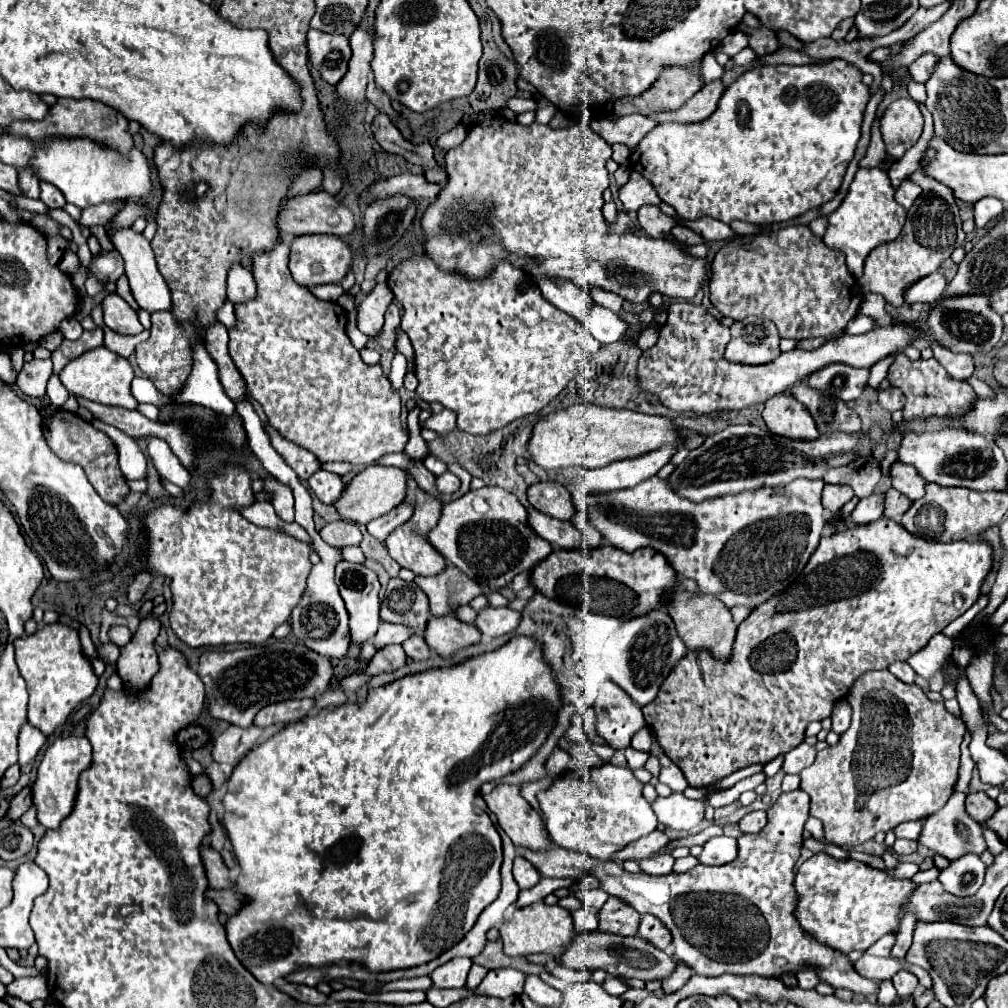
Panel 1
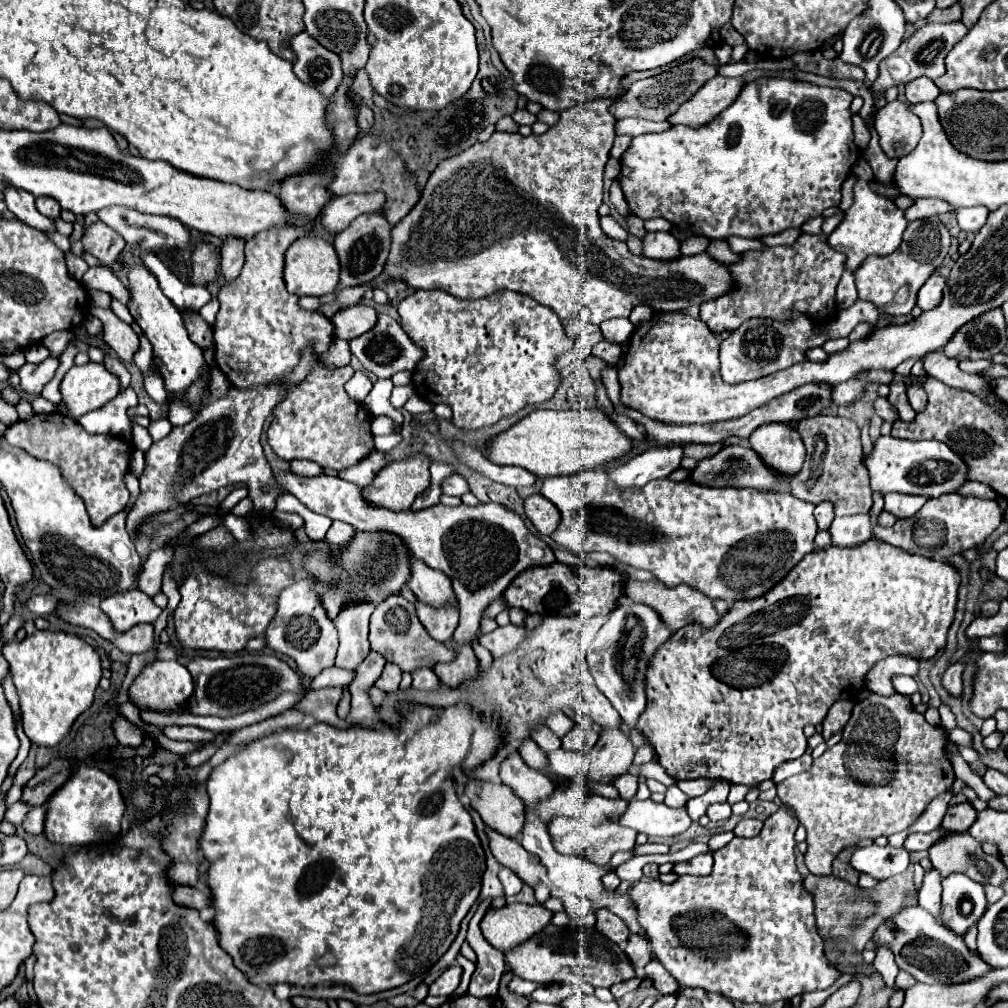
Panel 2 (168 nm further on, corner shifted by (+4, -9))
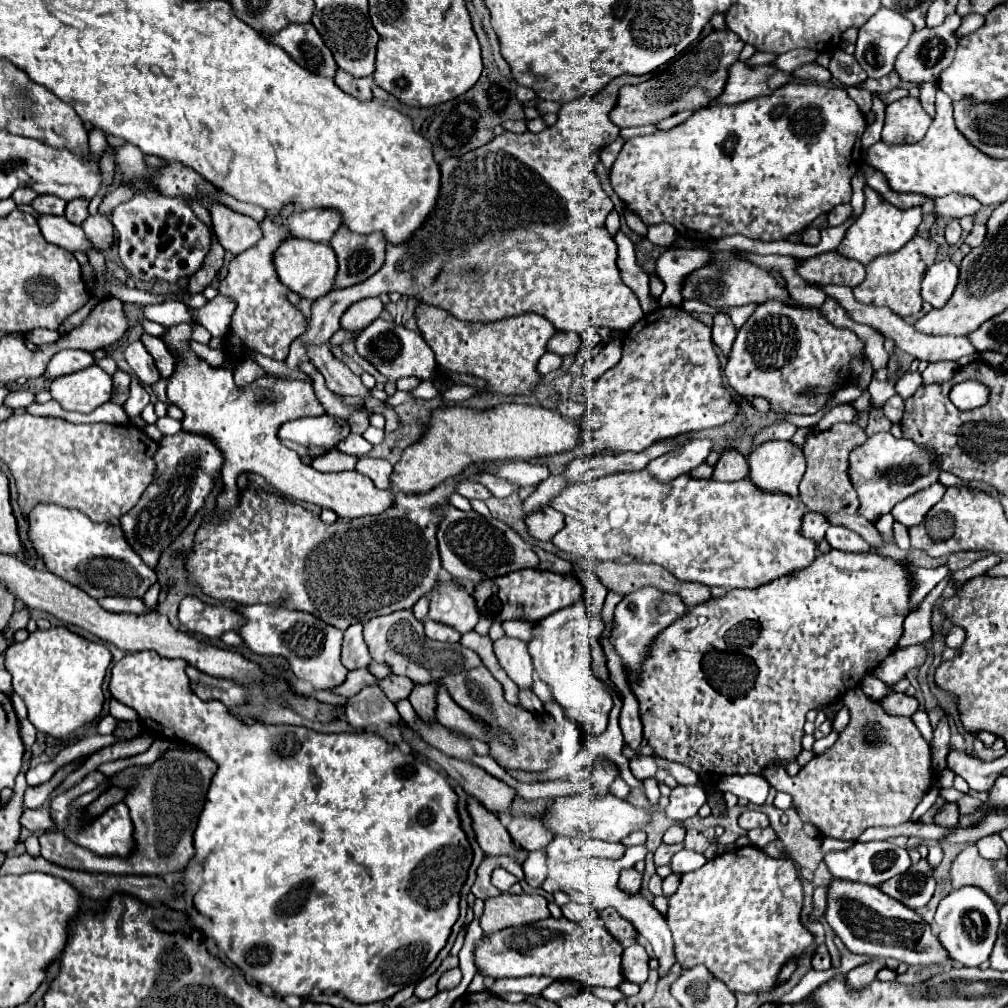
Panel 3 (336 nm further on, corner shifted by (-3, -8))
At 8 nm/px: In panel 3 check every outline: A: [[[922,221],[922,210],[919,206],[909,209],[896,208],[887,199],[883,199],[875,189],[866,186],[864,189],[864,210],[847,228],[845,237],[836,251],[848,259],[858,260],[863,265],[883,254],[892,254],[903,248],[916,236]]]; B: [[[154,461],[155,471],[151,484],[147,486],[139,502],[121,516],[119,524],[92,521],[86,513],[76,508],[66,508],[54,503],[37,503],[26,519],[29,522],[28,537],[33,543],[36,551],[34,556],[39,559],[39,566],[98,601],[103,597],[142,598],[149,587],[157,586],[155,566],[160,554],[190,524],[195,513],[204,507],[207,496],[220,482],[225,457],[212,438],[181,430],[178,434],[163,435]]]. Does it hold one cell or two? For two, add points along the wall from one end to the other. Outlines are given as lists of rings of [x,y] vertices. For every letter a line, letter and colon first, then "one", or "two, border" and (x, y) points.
A: one
B: two, border (120, 523), (123, 535), (132, 549), (148, 566), (154, 568)

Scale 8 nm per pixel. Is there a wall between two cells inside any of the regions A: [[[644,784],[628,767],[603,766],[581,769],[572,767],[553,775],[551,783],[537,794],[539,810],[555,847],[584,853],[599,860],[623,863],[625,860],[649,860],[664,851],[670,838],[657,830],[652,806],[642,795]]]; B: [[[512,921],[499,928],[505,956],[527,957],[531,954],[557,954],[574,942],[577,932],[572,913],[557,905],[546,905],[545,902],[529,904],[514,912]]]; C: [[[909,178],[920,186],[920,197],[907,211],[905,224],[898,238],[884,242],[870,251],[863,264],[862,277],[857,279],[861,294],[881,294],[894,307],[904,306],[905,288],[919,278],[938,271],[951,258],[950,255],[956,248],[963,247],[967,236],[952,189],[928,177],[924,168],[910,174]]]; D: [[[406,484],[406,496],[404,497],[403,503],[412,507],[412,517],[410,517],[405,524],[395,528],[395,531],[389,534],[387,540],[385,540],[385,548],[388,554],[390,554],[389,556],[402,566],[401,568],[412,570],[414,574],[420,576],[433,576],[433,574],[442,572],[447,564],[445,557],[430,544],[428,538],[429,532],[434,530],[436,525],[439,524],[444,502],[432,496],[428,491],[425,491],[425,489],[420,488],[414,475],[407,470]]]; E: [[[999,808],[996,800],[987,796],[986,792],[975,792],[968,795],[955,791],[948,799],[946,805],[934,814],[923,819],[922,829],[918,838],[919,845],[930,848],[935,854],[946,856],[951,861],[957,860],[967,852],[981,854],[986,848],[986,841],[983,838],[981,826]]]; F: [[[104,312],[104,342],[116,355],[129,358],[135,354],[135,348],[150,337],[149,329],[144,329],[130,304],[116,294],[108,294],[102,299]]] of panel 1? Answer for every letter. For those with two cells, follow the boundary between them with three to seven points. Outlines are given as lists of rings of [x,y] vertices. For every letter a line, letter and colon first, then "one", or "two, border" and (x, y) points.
A: two, border (656, 829), (630, 841), (623, 848), (618, 849), (610, 858)
B: one
C: one
D: one
E: two, border (967, 795), (964, 800), (965, 809), (981, 825)
F: two, border (104, 325), (114, 331), (125, 334), (135, 334), (144, 329)

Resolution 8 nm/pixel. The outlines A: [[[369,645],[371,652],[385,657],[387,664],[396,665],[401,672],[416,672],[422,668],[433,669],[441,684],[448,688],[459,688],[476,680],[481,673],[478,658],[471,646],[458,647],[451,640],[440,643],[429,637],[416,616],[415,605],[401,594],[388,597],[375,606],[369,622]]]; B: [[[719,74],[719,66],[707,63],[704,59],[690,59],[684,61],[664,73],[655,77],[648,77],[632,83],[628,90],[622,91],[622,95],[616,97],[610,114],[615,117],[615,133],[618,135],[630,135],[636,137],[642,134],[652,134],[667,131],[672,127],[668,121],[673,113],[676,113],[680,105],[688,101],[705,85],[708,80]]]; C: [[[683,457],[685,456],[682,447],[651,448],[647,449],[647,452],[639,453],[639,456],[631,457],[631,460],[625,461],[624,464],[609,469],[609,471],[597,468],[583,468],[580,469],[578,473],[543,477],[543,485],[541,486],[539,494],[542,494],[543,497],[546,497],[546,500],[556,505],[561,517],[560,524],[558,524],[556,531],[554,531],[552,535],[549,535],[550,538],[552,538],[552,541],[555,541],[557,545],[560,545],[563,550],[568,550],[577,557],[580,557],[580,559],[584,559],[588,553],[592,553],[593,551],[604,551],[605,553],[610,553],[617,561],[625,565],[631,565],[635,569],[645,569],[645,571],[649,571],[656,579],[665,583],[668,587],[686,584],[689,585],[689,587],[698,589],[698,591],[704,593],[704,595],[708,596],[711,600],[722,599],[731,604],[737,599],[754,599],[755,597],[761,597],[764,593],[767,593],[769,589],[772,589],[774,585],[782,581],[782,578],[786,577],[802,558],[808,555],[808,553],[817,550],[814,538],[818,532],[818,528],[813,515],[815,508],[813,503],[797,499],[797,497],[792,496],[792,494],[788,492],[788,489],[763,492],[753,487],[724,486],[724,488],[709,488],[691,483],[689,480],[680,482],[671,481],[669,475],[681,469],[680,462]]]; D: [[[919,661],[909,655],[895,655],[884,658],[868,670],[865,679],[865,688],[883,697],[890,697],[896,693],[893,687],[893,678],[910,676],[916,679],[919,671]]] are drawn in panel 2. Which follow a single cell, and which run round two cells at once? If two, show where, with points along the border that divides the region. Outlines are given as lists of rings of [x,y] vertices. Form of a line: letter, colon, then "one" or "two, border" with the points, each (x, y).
A: two, border (444, 644), (454, 649), (456, 652), (455, 657), (449, 662), (439, 662), (433, 668)
B: two, border (617, 120), (624, 117), (639, 117), (652, 121), (667, 120)
C: two, border (607, 471), (607, 474), (621, 487), (638, 487), (654, 479), (668, 478)
D: one

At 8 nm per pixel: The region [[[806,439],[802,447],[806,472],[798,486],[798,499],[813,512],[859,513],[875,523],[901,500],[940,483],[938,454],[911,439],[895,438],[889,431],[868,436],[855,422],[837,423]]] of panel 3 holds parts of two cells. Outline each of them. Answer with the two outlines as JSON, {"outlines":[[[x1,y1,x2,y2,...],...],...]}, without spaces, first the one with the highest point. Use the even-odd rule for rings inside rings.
{"outlines":[[[837,423,831,429,812,433,805,440,802,450,806,472,798,486,798,499,806,509,820,513,858,514,860,501,848,472,848,455,868,439,866,429,856,423]],[[881,431,873,436,868,436,864,444,859,445,848,455,848,472,851,476,851,483,855,486,860,501,859,514,864,519,875,523,879,516,893,510,895,504,901,502,916,492,930,489,932,484,940,483,942,467,940,457,932,448,920,446,911,439,895,438,889,431]]]}

